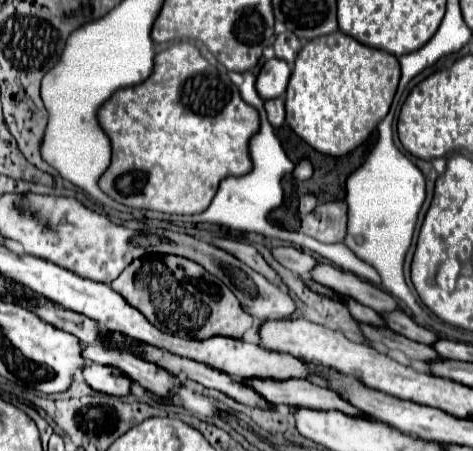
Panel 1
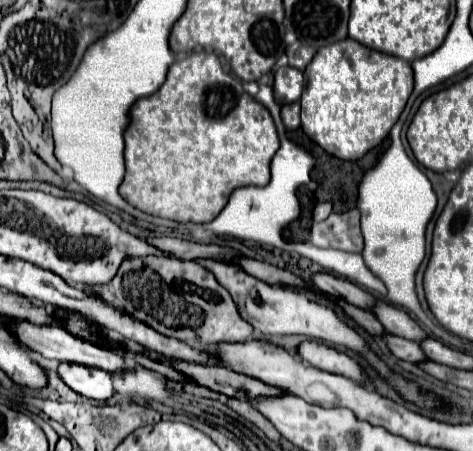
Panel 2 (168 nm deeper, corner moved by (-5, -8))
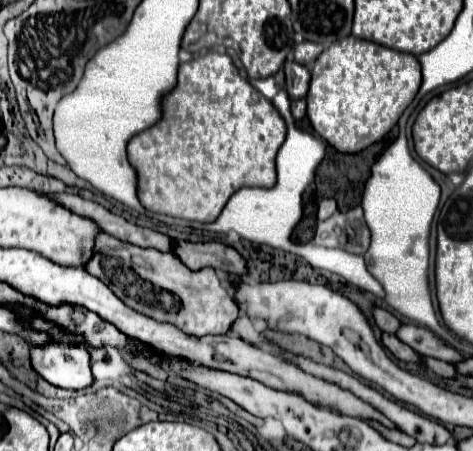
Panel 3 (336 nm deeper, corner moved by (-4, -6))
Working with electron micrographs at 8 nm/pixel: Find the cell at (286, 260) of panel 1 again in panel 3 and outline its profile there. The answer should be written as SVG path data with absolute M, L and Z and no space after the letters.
M373 306L373 318L375 318L377 326L379 326L383 332L391 332L391 334L395 334L395 330L397 330L399 324L401 324L391 312L387 312L387 310L379 308L379 306Z

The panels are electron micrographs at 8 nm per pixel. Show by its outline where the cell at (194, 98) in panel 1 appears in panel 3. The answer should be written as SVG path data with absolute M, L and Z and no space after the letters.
M207 52L179 66L177 84L161 100L161 120L129 140L127 158L137 172L137 196L147 210L183 220L213 222L239 188L271 188L275 184L275 154L283 140L285 122L273 104L241 78L227 54Z

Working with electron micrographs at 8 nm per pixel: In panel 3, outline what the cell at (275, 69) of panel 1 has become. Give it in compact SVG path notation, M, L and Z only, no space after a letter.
M285 62L285 90L291 100L303 98L309 90L309 70L297 62Z

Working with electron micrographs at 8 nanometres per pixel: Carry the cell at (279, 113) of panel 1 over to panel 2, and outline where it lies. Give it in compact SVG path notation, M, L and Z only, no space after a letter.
M284 104L282 106L282 120L288 130L296 130L300 126L300 104Z

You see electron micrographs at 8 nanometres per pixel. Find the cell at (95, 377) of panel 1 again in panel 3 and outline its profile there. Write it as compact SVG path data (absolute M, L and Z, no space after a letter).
M53 342L31 348L33 368L53 386L83 390L93 384L91 356L83 344Z

